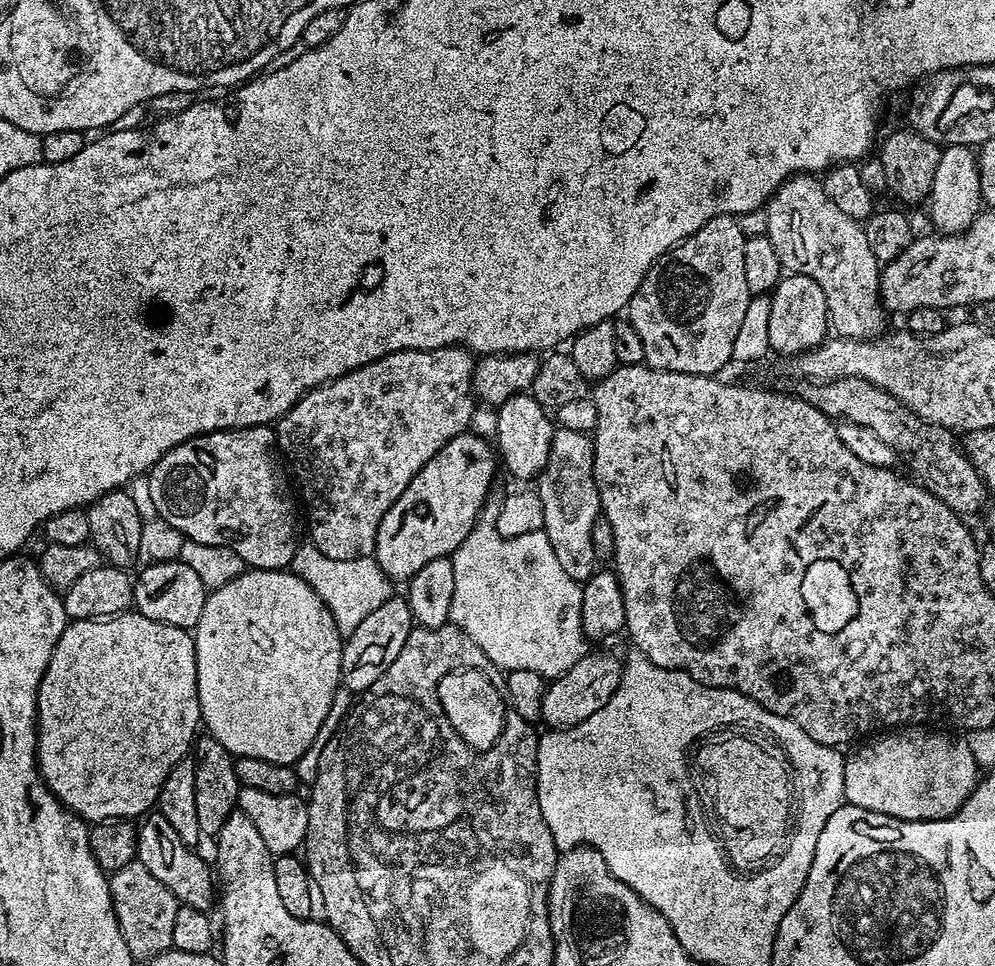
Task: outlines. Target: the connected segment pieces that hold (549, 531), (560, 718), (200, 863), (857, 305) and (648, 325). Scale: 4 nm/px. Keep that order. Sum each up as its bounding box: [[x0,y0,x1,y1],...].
[[534,427,602,581],[540,651,622,730],[136,814,218,912],[767,174,886,340],[626,216,753,376]]

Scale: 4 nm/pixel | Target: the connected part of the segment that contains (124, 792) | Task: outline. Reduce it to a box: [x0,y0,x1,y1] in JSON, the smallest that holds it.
[36,610,201,822]

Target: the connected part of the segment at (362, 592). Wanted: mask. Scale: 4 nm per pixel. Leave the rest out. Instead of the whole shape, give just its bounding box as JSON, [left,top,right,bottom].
[290,542,394,638]

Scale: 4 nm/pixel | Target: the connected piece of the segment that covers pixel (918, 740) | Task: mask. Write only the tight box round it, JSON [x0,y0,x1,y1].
[844,726,978,820]

